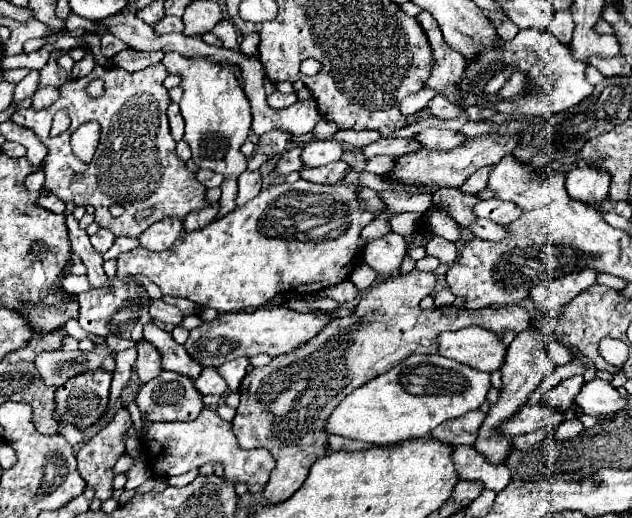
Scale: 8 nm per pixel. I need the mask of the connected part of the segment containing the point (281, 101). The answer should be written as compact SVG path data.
M275 91L273 95L269 95L269 97L267 97L267 103L269 103L273 109L285 109L285 107L293 105L295 101L297 101L297 95L295 95L295 93L291 93L291 95L285 95L285 93L279 93L279 91Z

